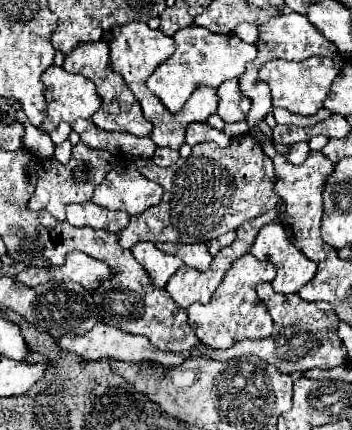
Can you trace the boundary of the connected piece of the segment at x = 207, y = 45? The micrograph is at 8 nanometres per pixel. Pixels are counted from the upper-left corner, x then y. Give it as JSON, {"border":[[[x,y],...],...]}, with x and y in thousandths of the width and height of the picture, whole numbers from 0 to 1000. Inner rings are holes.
{"border":[[[540,58],[528,67],[511,67],[494,81],[500,119],[483,137],[472,137],[415,188],[420,207],[489,258],[511,258],[511,249],[528,240],[528,230],[545,221],[551,207],[574,198],[625,202],[648,184],[670,184],[699,165],[699,147],[722,142],[727,133],[727,105],[693,100],[665,77],[619,81],[580,63]]]}

